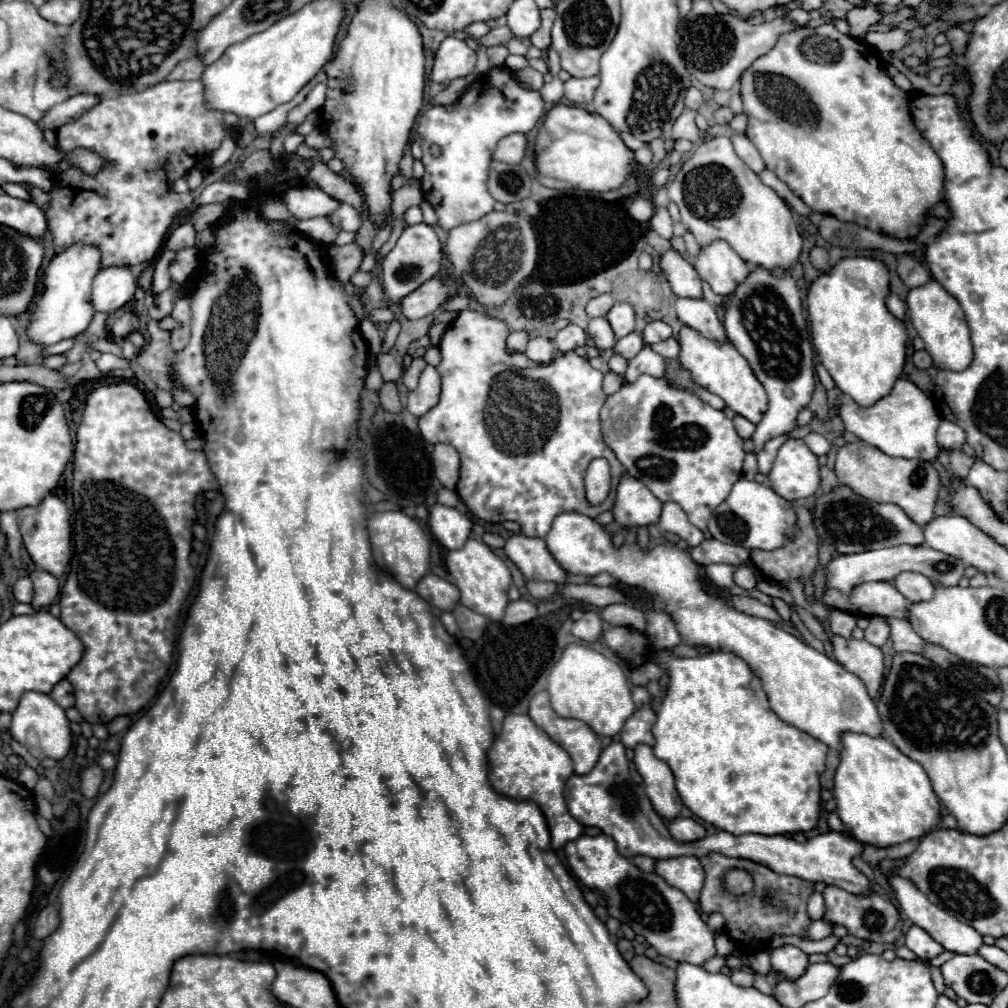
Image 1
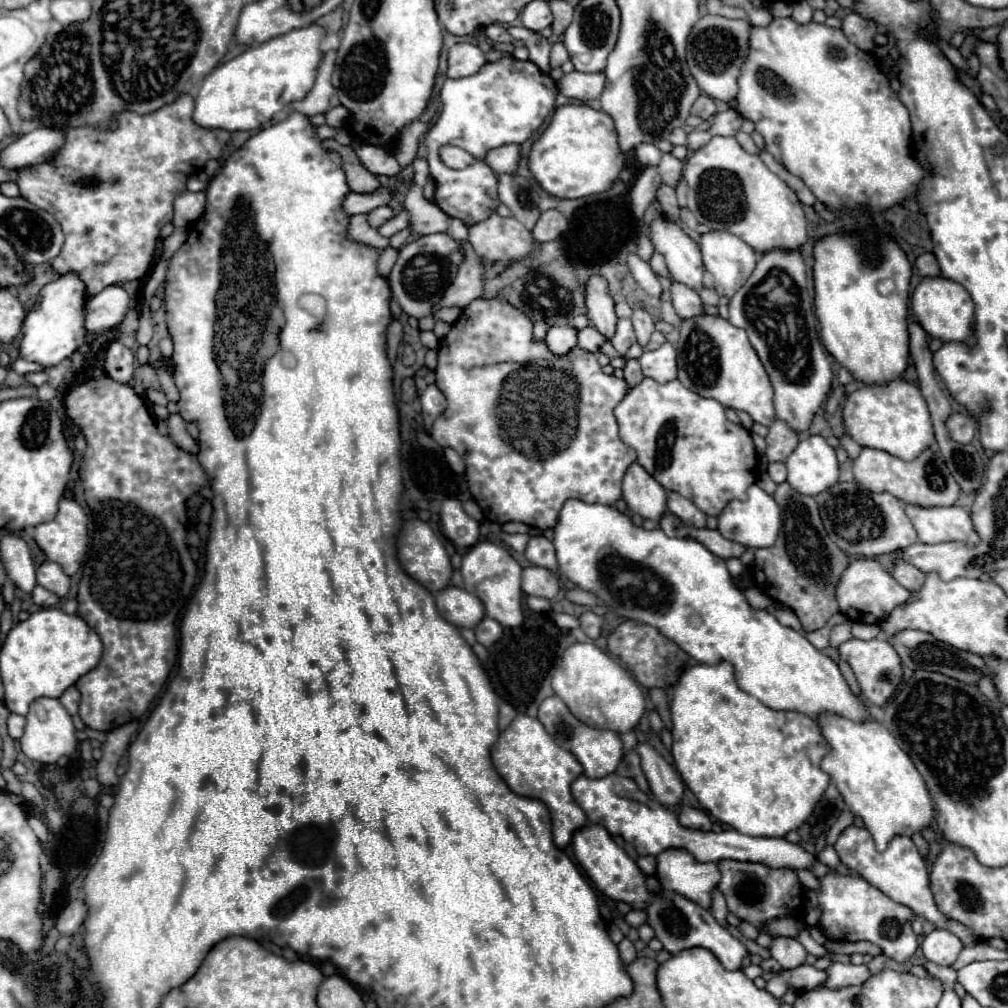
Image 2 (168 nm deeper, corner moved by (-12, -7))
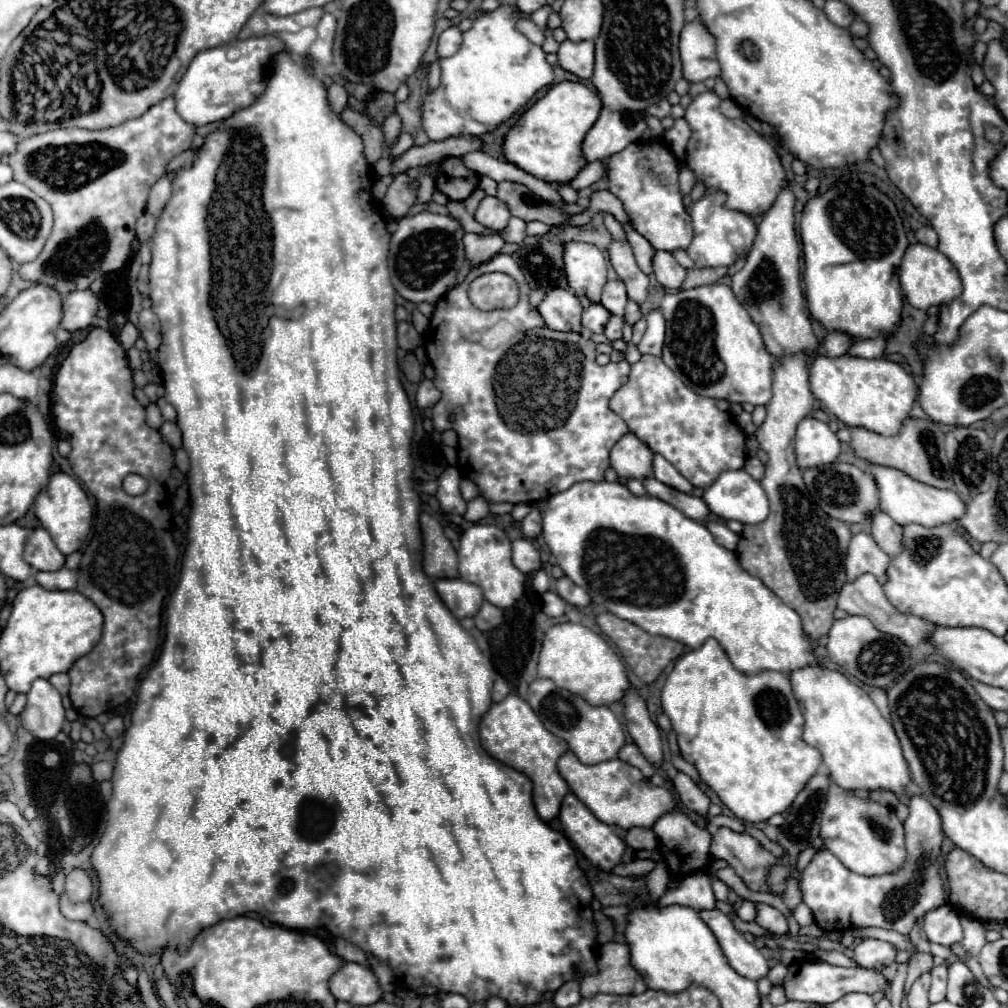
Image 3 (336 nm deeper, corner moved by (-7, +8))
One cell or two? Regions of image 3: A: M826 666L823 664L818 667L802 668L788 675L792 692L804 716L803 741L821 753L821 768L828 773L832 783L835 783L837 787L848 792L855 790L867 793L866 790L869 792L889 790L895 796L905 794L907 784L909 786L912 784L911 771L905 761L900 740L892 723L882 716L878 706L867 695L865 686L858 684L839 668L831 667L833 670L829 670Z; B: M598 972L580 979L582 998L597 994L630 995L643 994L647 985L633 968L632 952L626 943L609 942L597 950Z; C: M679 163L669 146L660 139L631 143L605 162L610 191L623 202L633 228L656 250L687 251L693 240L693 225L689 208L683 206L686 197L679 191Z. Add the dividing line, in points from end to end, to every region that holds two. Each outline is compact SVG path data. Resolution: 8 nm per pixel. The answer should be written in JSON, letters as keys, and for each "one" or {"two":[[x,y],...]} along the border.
{"A":"one","B":"one","C":"one"}

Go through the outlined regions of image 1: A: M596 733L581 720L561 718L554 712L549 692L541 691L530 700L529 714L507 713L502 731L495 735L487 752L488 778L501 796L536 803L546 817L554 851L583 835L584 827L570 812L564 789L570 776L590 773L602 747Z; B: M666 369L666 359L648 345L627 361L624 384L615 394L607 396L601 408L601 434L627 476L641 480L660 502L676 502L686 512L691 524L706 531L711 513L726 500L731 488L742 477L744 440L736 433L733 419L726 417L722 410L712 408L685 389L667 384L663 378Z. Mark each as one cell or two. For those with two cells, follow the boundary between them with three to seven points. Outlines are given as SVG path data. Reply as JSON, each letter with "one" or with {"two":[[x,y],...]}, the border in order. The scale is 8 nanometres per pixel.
{"A":{"two":[[526,715],[567,753],[573,763],[573,770],[575,772]]},"B":{"two":[[662,378],[644,373],[634,381],[628,382],[624,380]]}}

